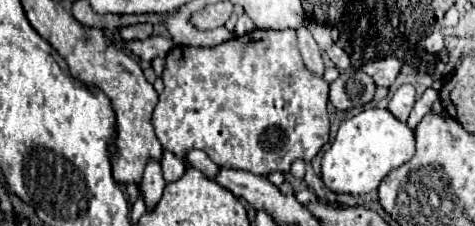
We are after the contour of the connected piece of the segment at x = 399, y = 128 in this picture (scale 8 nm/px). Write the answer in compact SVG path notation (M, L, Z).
M365 108L353 118L343 120L331 148L323 154L325 186L343 194L367 194L377 190L379 182L415 154L415 134L407 122L397 120L389 110Z

